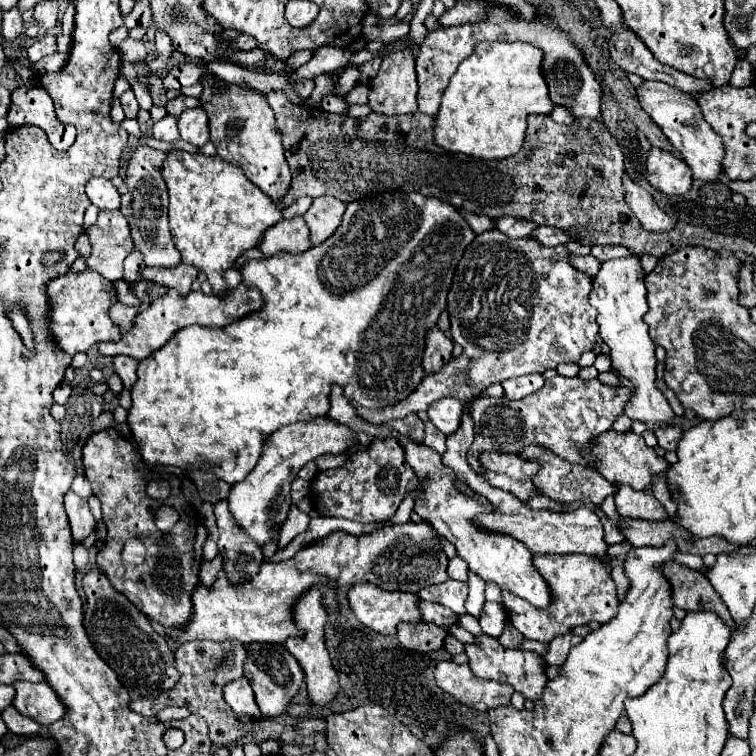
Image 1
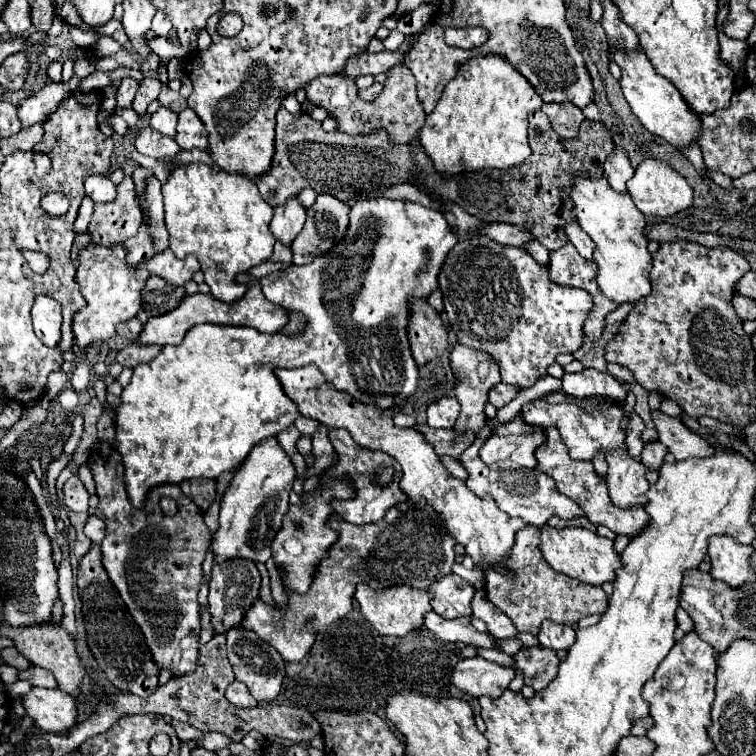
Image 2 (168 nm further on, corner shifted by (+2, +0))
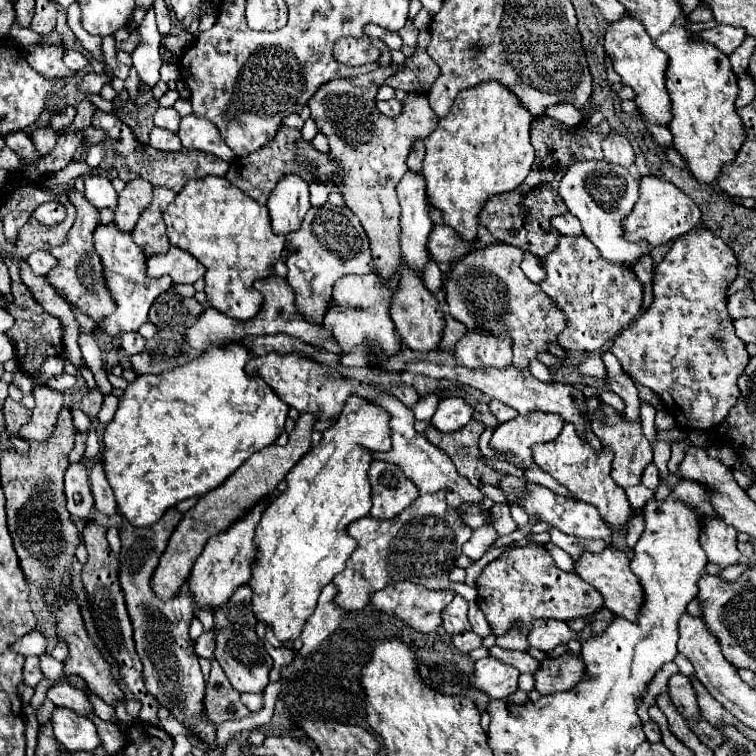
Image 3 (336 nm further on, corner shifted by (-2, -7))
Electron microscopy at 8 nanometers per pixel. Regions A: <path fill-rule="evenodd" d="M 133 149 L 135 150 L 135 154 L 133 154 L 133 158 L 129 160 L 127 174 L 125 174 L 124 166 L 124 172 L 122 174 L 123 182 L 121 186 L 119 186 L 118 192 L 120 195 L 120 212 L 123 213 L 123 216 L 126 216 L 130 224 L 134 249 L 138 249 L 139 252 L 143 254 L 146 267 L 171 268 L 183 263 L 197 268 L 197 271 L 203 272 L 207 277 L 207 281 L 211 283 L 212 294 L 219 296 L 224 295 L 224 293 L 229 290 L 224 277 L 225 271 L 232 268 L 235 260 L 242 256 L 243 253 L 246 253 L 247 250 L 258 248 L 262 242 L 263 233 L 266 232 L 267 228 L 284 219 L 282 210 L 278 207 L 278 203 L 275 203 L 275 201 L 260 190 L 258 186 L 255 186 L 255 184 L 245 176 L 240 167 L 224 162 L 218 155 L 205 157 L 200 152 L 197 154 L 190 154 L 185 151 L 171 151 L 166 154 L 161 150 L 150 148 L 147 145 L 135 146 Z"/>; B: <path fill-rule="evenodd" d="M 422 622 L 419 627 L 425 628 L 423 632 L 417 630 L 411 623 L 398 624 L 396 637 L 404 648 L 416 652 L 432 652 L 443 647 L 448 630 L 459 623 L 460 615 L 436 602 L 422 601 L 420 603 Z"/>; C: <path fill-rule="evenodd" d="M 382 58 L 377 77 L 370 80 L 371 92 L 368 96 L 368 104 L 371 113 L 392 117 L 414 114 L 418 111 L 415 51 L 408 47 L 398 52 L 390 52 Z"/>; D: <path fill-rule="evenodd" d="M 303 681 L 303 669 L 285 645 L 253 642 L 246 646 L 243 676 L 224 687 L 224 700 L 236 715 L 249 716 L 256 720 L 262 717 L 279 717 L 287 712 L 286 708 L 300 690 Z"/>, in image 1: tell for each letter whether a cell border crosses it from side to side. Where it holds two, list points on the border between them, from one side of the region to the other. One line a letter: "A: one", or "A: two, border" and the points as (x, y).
A: two, border (168, 154), (161, 168), (161, 176), (168, 193), (168, 228), (181, 262)
B: two, border (422, 622), (432, 622), (447, 631)
C: one
D: two, border (243, 676), (250, 683), (255, 703), (262, 716)

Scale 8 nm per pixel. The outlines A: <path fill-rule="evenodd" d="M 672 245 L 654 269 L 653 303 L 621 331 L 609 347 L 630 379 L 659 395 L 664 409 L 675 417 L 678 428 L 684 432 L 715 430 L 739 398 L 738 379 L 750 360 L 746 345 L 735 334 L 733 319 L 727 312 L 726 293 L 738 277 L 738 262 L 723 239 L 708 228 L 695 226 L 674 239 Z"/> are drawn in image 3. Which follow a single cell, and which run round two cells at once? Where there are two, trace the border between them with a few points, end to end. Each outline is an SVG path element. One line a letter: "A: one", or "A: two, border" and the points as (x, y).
A: one

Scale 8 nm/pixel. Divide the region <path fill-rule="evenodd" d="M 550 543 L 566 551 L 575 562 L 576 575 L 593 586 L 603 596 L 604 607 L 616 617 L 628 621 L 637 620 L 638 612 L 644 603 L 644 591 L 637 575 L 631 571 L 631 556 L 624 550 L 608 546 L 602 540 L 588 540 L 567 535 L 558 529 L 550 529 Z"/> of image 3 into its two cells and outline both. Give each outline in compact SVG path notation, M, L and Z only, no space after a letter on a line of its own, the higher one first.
M550 529L550 543L566 551L571 559L576 562L585 552L598 554L608 547L602 540L588 540L567 535L558 529Z
M608 546L602 553L585 552L574 565L576 575L603 596L604 607L607 607L616 617L623 617L634 622L644 603L644 591L642 591L641 583L638 582L637 575L631 571L630 560L631 556L626 551Z

